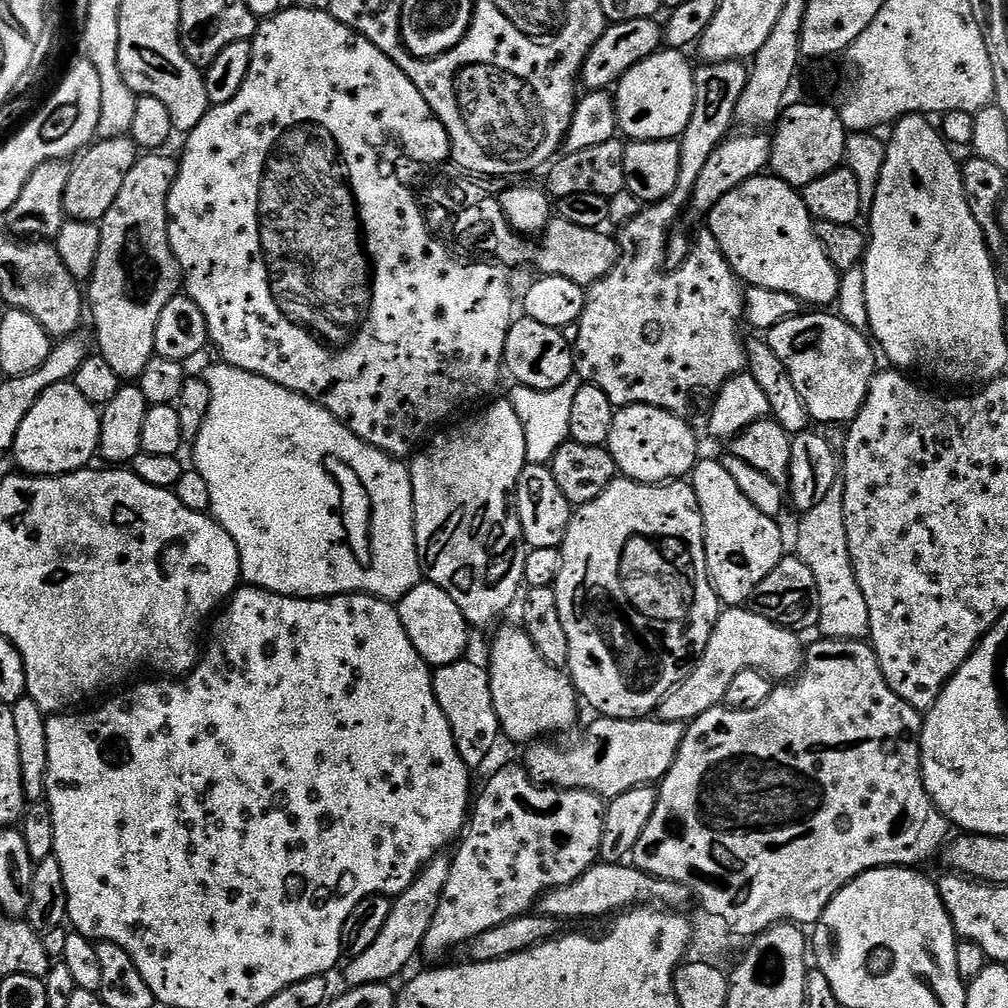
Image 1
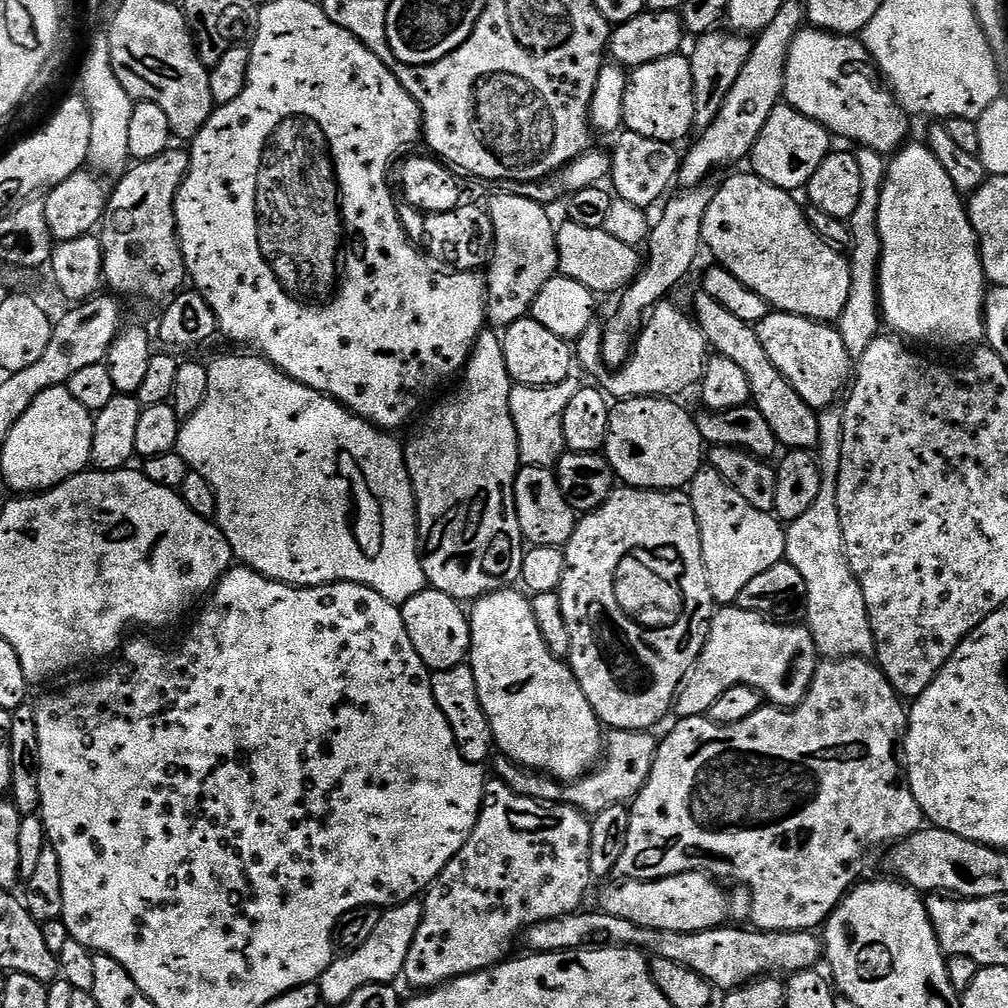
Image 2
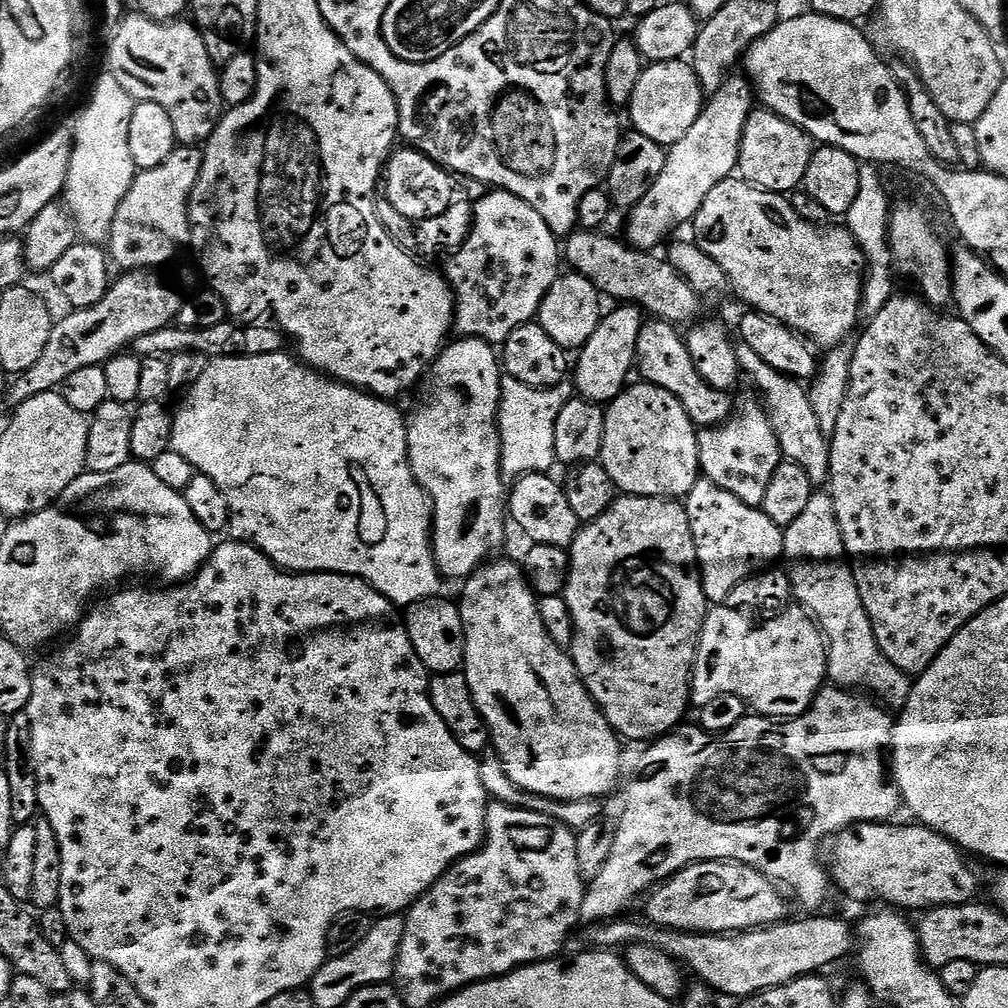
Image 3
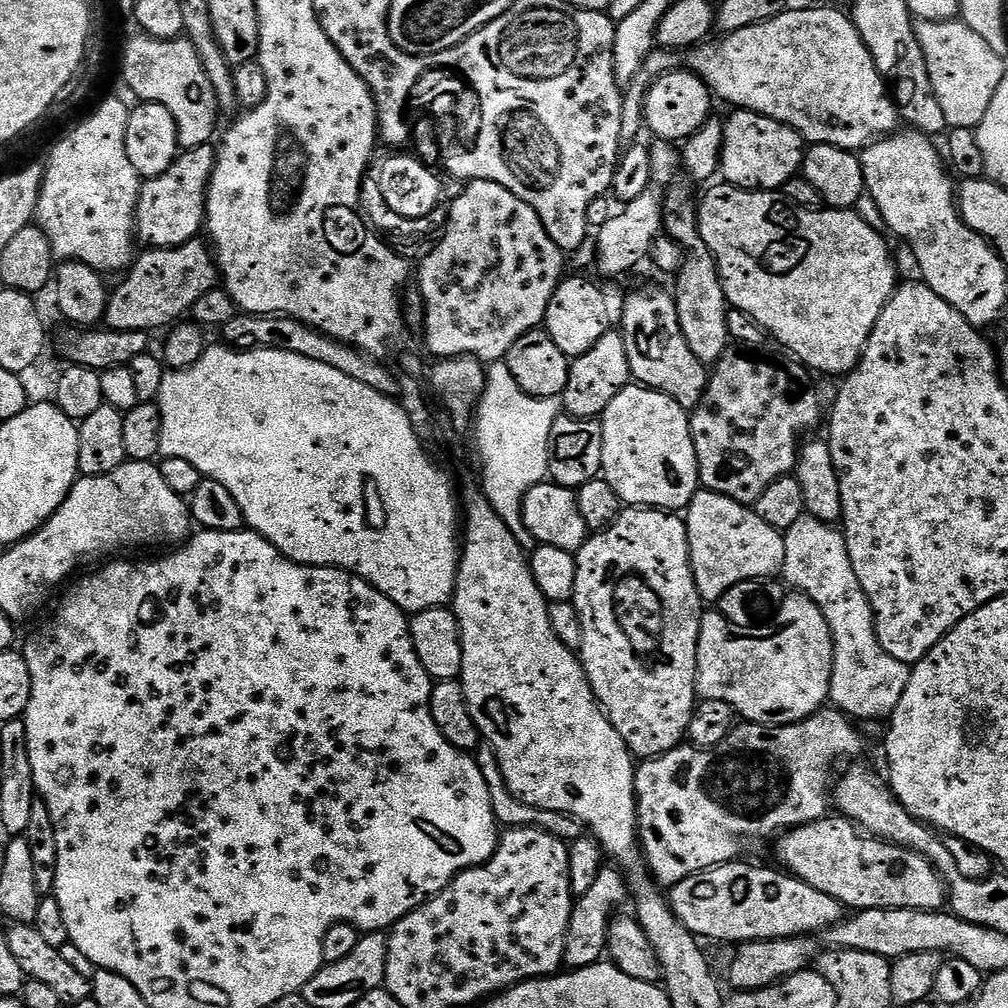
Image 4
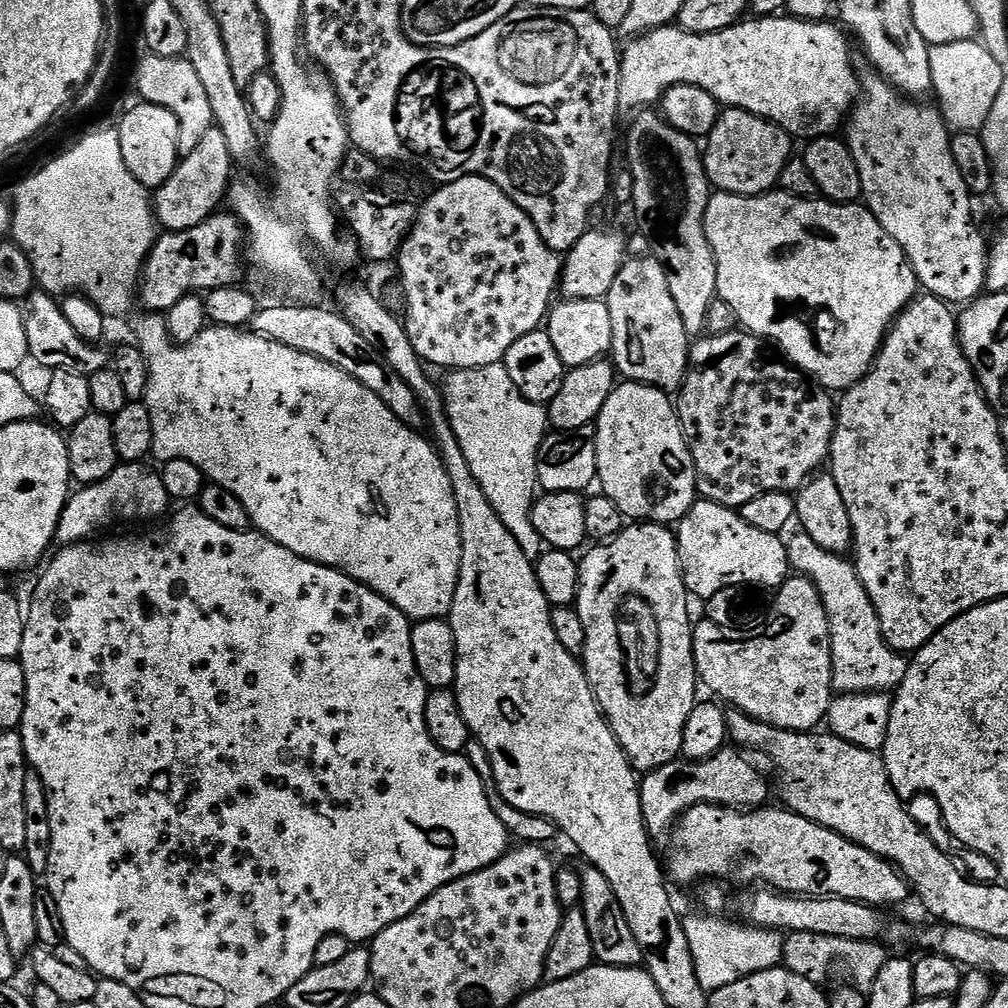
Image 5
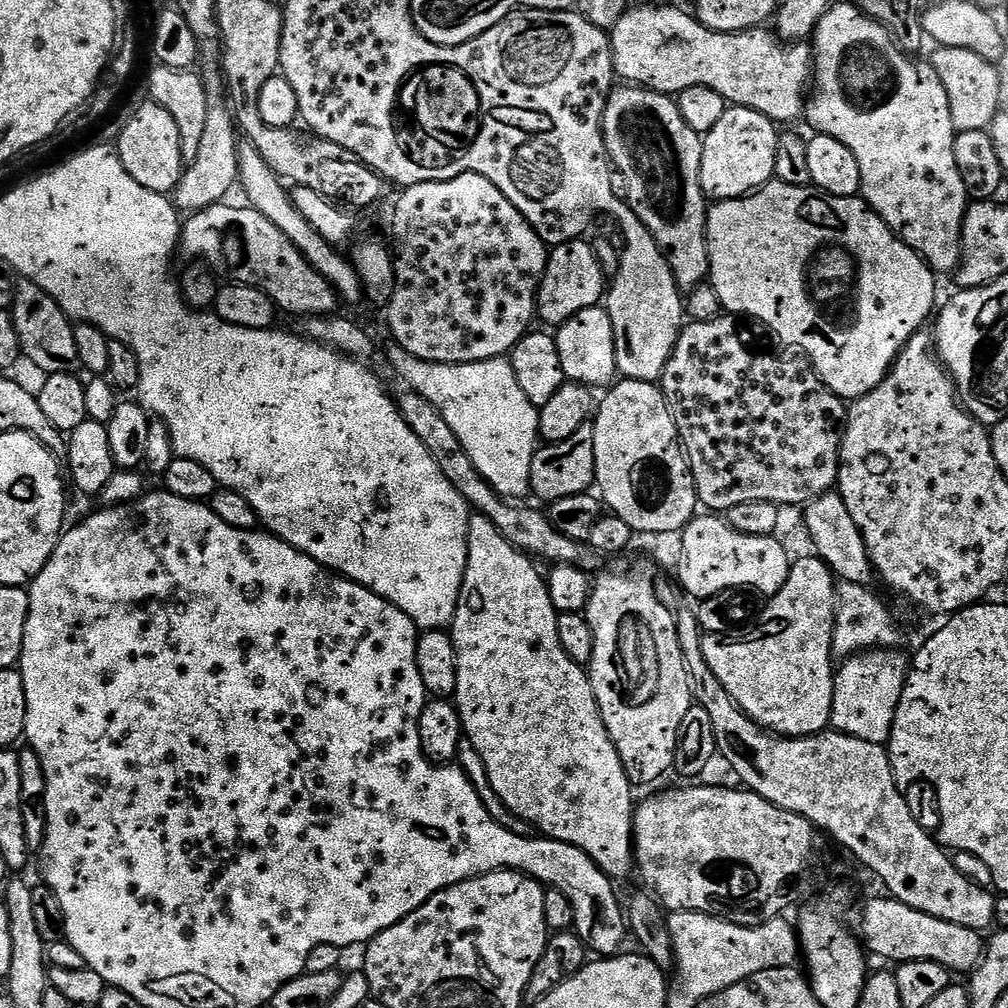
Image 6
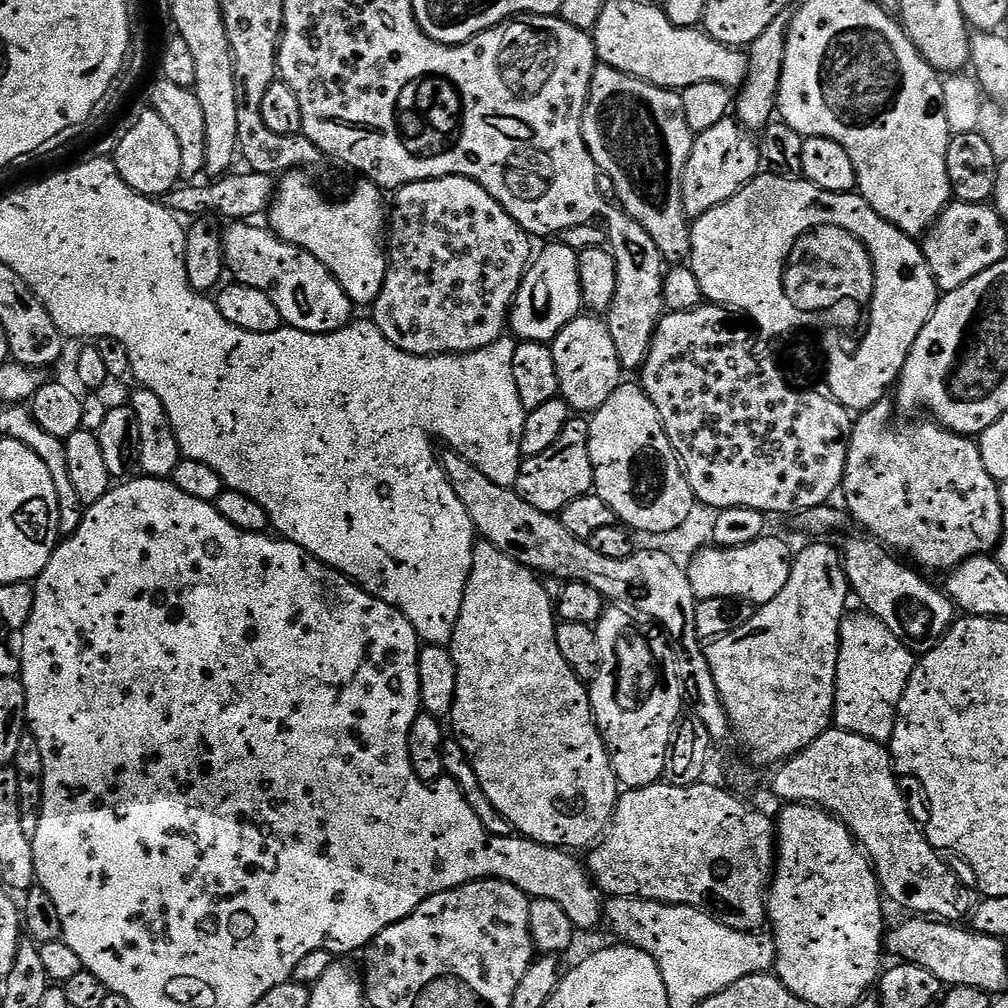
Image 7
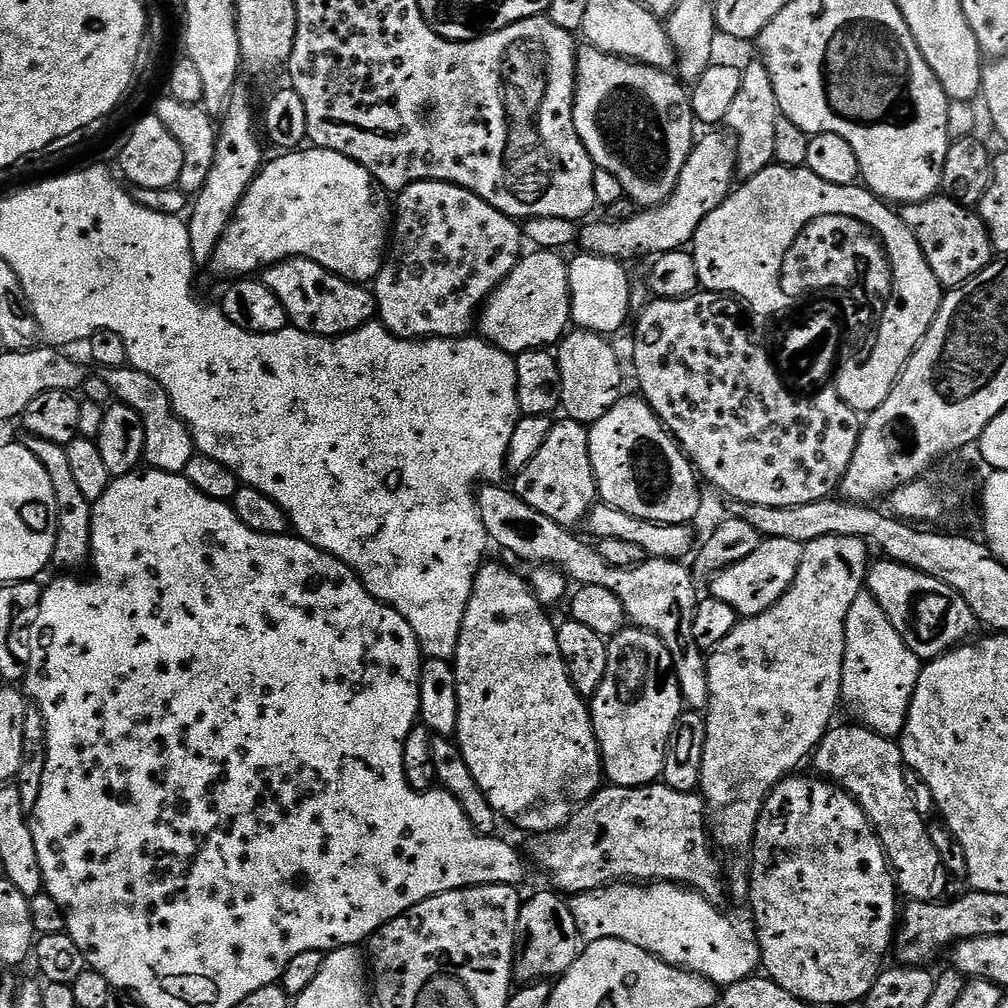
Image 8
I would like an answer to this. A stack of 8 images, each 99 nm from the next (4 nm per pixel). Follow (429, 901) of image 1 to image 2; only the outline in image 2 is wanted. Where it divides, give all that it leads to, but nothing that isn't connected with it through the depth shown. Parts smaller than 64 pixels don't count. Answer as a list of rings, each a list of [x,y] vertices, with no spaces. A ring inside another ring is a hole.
[[[419,899],[407,900],[383,909],[378,927],[374,929],[374,934],[370,934],[366,946],[358,946],[358,950],[337,955],[325,967],[318,981],[321,1001],[325,1005],[339,1006],[346,1002],[346,998],[362,990],[362,986],[399,981],[404,975],[406,954],[410,954],[410,942],[414,942],[414,934],[418,934],[418,926],[422,926],[423,910],[423,903]]]

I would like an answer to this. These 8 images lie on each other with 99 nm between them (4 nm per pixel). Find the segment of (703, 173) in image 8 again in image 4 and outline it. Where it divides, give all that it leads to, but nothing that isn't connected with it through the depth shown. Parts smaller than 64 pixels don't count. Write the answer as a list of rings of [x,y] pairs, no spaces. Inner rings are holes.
[[[736,110],[731,113],[733,116],[729,120],[723,121],[724,141],[720,151],[720,171],[719,175],[727,183],[735,188],[747,188],[749,190],[760,189],[766,192],[774,192],[783,189],[788,180],[792,180],[803,169],[804,153],[806,151],[806,141],[800,133],[778,122],[774,118],[766,118],[757,112],[746,112]]]

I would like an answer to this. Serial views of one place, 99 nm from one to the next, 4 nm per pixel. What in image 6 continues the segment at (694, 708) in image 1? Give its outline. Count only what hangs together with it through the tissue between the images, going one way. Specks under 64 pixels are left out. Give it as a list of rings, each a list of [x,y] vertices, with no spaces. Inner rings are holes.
[[[809,554],[793,563],[788,577],[776,595],[767,601],[768,625],[757,632],[725,639],[720,634],[708,634],[702,642],[702,654],[718,682],[734,698],[736,705],[761,728],[781,737],[814,736],[831,725],[831,704],[834,694],[834,657],[832,627],[836,624],[836,585],[834,573],[819,556]]]

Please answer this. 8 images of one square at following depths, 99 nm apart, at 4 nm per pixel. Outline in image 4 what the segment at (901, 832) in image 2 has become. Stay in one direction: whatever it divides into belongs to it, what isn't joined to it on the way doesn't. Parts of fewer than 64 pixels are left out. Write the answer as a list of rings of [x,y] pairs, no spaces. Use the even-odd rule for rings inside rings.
[[[825,706],[814,716],[808,716],[793,724],[769,726],[766,724],[737,723],[731,734],[722,738],[718,746],[713,748],[697,748],[695,746],[681,746],[670,750],[661,756],[645,759],[636,770],[636,819],[638,821],[638,839],[646,867],[652,873],[652,879],[661,886],[671,886],[682,882],[691,872],[699,872],[701,868],[713,868],[716,864],[730,864],[741,859],[740,856],[747,848],[760,844],[763,840],[771,841],[779,837],[785,830],[791,830],[809,824],[815,820],[825,819],[827,808],[830,808],[830,780],[828,775],[832,772],[836,760],[843,756],[856,756],[864,748],[864,740],[860,732],[849,717],[845,716],[839,708]],[[605,866],[598,874],[598,882],[587,894],[575,897],[572,913],[570,914],[570,926],[566,930],[566,950],[564,951],[563,967],[568,970],[588,968],[592,964],[601,963],[605,959],[608,950],[608,925],[612,923],[618,910],[624,904],[624,899],[629,899],[628,882],[625,873],[616,866]]]

